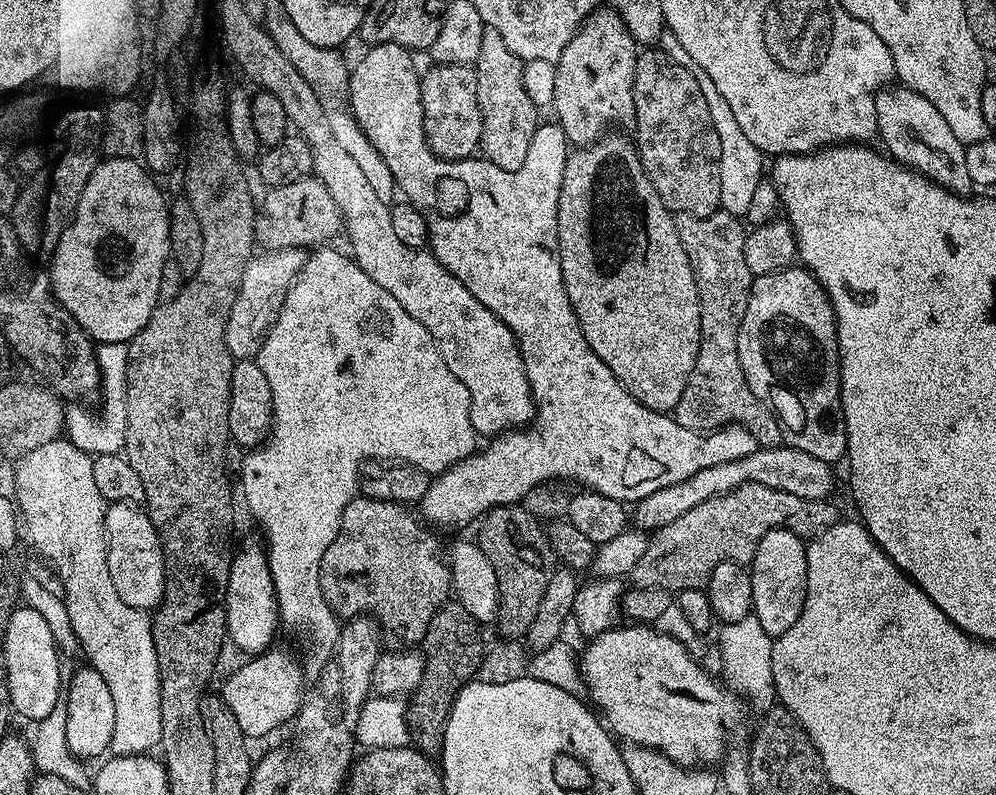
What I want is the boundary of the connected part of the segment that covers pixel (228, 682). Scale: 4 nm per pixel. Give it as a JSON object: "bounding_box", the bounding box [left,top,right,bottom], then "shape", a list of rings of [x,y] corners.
{"bounding_box":[220,650,304,740],"shape":[[[270,650],[234,671],[225,680],[220,695],[238,719],[245,737],[254,740],[295,719],[304,697],[303,688],[304,674],[297,660],[284,650]]]}

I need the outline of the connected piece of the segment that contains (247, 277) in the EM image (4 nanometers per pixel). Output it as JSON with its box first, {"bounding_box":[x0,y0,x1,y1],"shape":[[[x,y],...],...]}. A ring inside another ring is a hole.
{"bounding_box":[226,248,305,361],"shape":[[[282,248],[253,255],[249,260],[242,274],[240,289],[236,291],[234,310],[230,310],[230,318],[226,322],[226,346],[233,361],[250,360],[260,353],[262,342],[279,316],[286,302],[286,294],[295,282],[296,275],[302,270],[305,259],[305,249]]]}

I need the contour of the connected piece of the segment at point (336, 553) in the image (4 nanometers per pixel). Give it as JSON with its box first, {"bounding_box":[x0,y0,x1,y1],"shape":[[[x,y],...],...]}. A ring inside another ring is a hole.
{"bounding_box":[320,494,452,646],"shape":[[[357,494],[346,506],[338,534],[322,557],[320,580],[322,594],[336,616],[355,618],[371,614],[400,646],[416,646],[423,641],[434,614],[449,599],[452,586],[452,569],[445,557],[440,557],[437,533],[408,512],[411,511],[405,505]]]}

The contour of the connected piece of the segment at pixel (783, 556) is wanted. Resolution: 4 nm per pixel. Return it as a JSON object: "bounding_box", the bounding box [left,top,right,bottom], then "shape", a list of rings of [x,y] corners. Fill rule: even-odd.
{"bounding_box":[750,528,808,637],"shape":[[[788,528],[770,530],[758,542],[758,550],[750,565],[752,574],[752,610],[762,622],[762,630],[770,637],[781,636],[798,622],[806,602],[808,575],[806,574],[806,544]]]}

